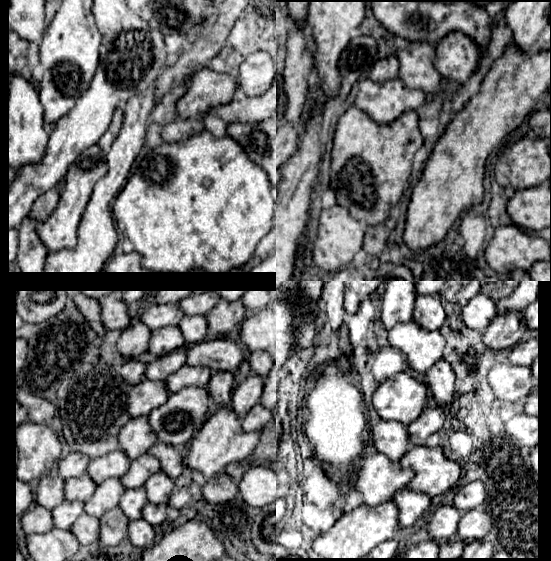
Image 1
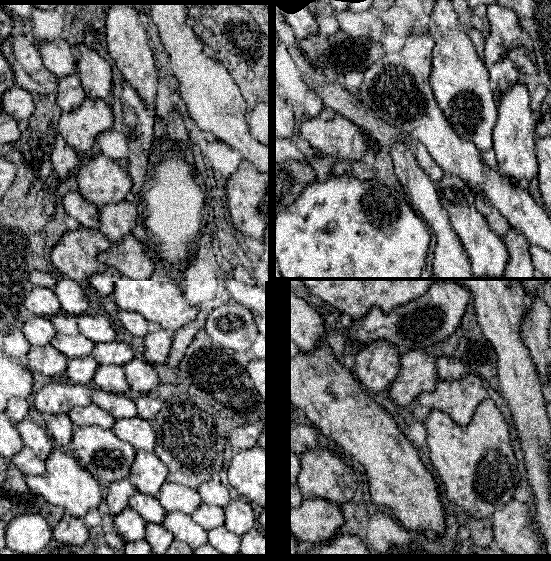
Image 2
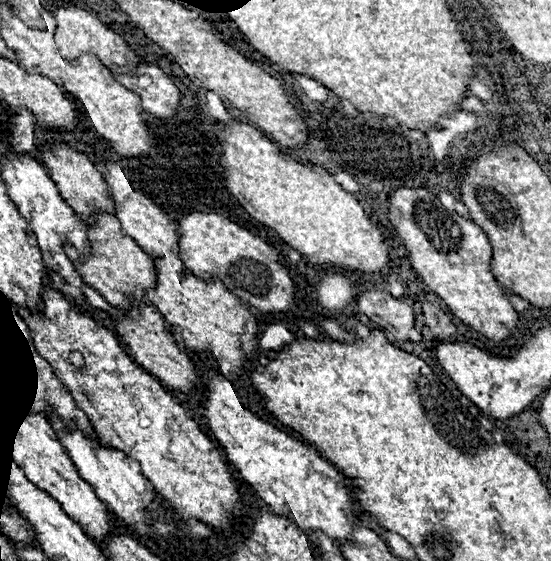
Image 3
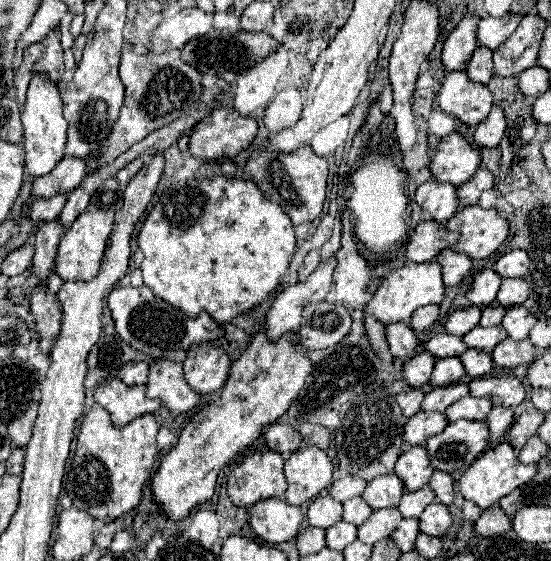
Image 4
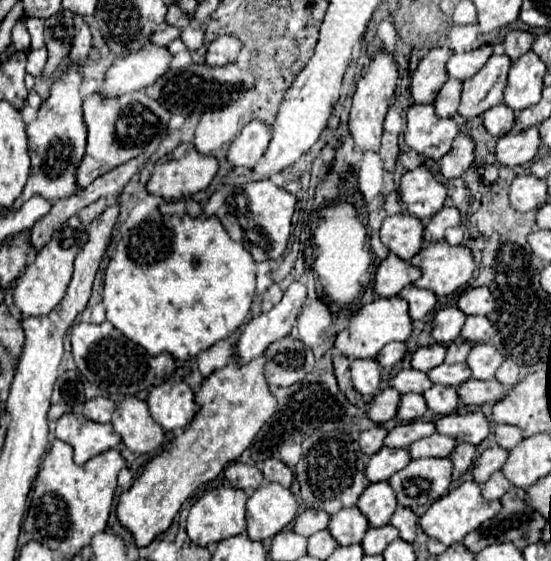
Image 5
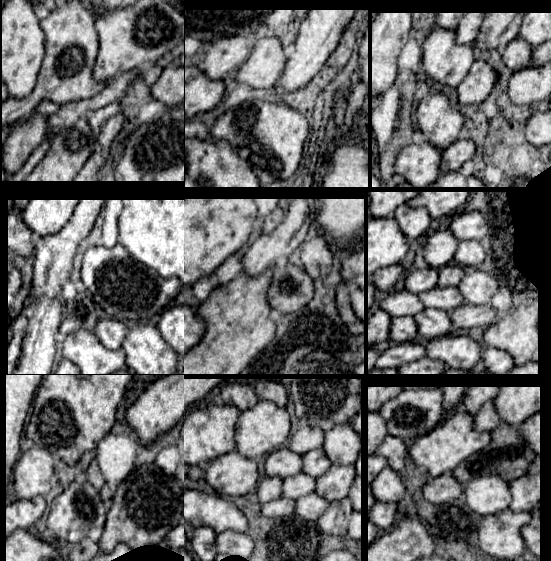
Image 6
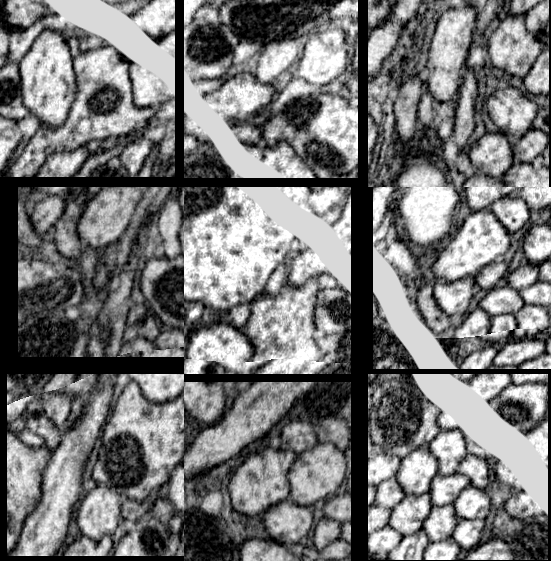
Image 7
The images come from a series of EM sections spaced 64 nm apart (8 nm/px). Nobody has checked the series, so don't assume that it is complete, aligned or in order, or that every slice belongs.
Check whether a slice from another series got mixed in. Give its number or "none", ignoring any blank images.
3

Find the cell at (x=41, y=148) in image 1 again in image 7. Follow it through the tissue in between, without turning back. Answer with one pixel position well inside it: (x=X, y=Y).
(x=48, y=84)

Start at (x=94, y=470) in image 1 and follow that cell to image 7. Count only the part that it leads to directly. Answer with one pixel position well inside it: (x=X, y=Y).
(x=416, y=472)

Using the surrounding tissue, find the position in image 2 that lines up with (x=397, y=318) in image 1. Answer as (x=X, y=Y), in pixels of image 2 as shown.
(x=103, y=102)

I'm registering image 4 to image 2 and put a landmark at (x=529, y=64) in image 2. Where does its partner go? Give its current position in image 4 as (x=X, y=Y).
(x=27, y=66)

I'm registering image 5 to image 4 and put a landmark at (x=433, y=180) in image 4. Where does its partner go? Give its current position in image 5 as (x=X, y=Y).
(x=395, y=217)

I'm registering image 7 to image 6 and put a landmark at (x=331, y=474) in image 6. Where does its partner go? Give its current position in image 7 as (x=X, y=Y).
(x=400, y=507)

